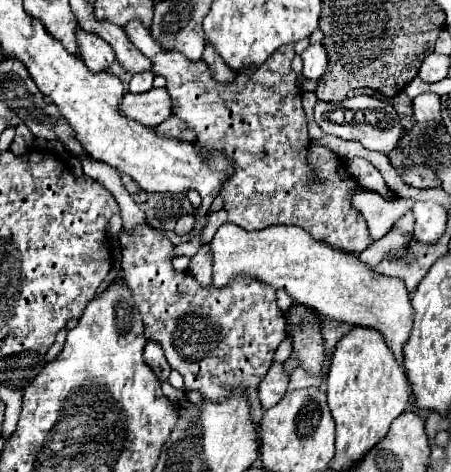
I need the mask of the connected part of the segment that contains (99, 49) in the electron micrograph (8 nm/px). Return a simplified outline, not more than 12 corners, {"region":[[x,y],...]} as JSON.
{"region":[[77,28],[85,66],[95,74],[115,62],[113,48],[99,36]]}

